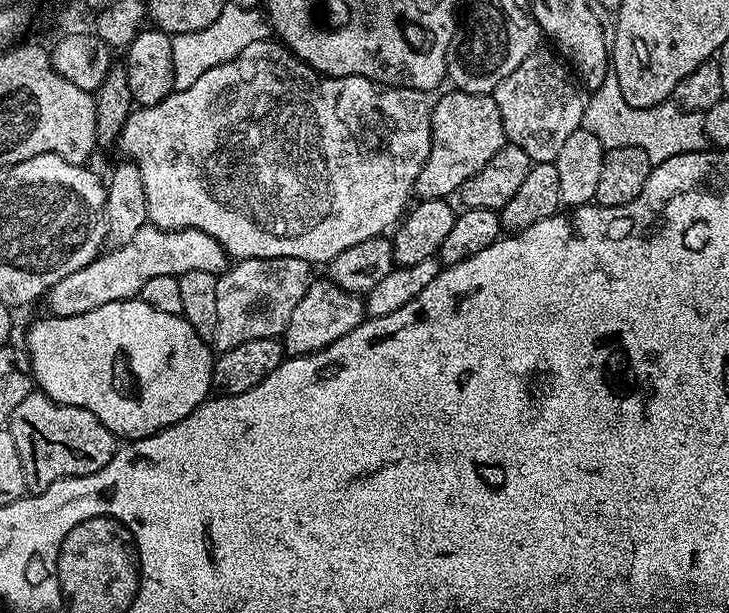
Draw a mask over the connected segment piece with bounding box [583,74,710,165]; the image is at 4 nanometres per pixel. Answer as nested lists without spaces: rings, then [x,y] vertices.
[[[609,74],[598,86],[598,90],[587,97],[584,106],[584,123],[583,127],[588,129],[594,138],[604,149],[621,148],[622,146],[634,146],[646,150],[646,154],[652,160],[653,165],[666,162],[666,158],[674,158],[678,154],[687,152],[703,152],[709,147],[710,137],[707,128],[704,127],[704,117],[699,112],[684,112],[681,108],[676,107],[675,103],[665,102],[656,104],[653,108],[635,108],[622,98],[622,90],[618,86],[615,75]]]

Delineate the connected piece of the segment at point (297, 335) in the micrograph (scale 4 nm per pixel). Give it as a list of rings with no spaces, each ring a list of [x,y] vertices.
[[[313,282],[306,290],[302,302],[294,306],[290,313],[290,322],[282,337],[282,345],[289,357],[311,356],[328,344],[338,342],[350,330],[354,330],[366,319],[363,299],[359,295],[342,290],[330,282]]]

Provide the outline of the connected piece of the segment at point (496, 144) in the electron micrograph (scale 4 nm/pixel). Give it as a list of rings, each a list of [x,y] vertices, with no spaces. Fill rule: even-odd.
[[[449,91],[440,101],[432,104],[432,149],[414,187],[415,195],[420,200],[443,200],[455,197],[466,182],[466,178],[478,174],[478,170],[482,170],[482,166],[486,166],[486,162],[490,162],[490,158],[494,158],[494,154],[498,154],[498,150],[502,150],[506,143],[502,114],[498,114],[498,106],[491,95]]]

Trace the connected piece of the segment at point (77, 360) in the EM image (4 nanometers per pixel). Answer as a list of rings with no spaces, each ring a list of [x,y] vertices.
[[[137,298],[110,302],[86,314],[49,315],[47,319],[38,321],[28,332],[26,355],[32,364],[35,387],[59,404],[90,410],[121,441],[155,436],[189,416],[213,391],[213,349],[181,315],[162,314],[162,310],[154,310],[154,306]]]

